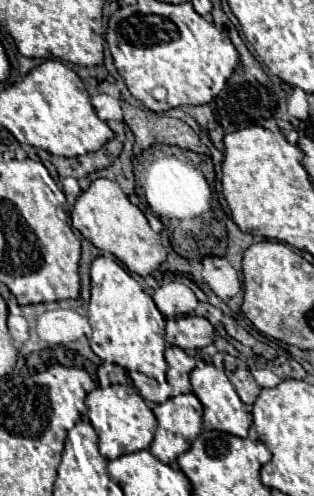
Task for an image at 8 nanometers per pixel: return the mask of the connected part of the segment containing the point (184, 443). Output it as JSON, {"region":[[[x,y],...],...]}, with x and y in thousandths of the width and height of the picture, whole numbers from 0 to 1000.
{"region":[[[596,792],[596,796],[545,800],[525,813],[487,817],[487,833],[500,841],[500,869],[494,869],[494,885],[481,889],[475,909],[519,933],[551,933],[576,913],[589,913],[608,901],[608,893],[640,873],[646,817],[615,792]]]}

